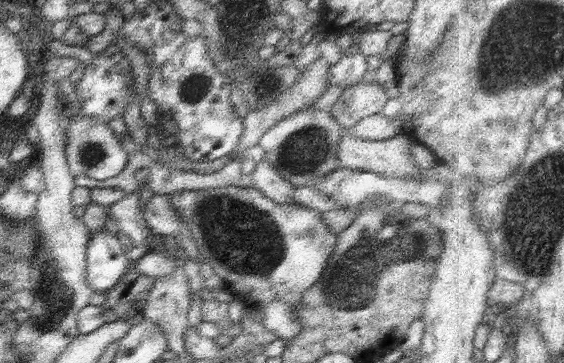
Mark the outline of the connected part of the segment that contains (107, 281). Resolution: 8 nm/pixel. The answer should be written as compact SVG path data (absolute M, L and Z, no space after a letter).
M106 229L94 231L90 235L88 251L86 253L87 263L87 284L94 292L107 293L124 277L130 267L131 261L128 259L128 251L121 245L117 235L112 236Z

